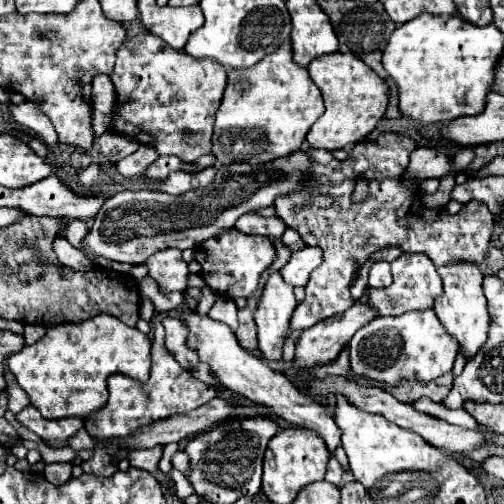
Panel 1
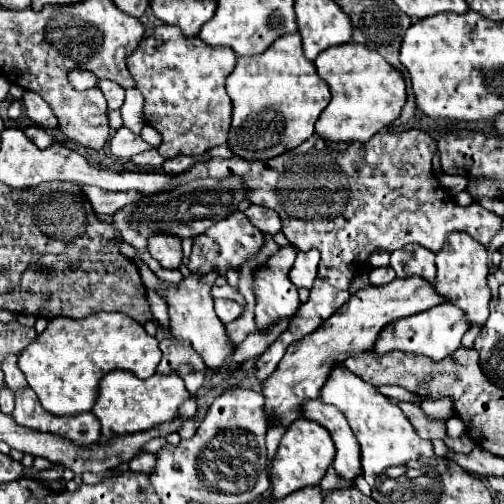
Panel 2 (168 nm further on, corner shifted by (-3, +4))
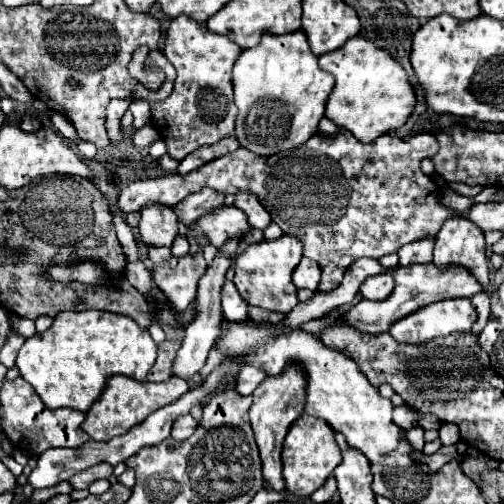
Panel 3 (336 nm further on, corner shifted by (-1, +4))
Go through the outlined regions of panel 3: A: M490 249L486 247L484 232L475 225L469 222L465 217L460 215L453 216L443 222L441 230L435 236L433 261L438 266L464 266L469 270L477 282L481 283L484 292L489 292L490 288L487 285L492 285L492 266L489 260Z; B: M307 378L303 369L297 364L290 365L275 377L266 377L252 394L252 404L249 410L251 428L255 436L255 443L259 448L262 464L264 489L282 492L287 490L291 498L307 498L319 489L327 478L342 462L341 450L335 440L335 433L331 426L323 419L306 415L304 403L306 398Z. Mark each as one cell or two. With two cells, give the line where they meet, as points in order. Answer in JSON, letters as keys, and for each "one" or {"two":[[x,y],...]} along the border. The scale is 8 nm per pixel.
{"A":"one","B":{"two":[[303,411],[290,425],[282,443],[280,454],[281,474],[285,489]]}}

